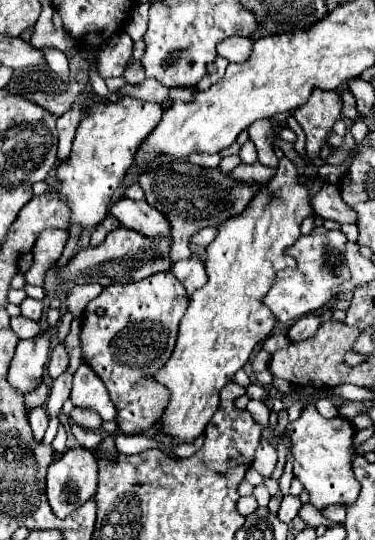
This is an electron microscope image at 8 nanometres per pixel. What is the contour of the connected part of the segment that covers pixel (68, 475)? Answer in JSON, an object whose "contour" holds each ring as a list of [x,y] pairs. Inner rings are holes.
{"contour":[[[87,448],[67,450],[63,458],[59,462],[53,462],[47,470],[45,492],[57,518],[67,518],[81,504],[85,504],[95,494],[95,490],[97,490],[97,460],[95,460],[95,454]]]}

